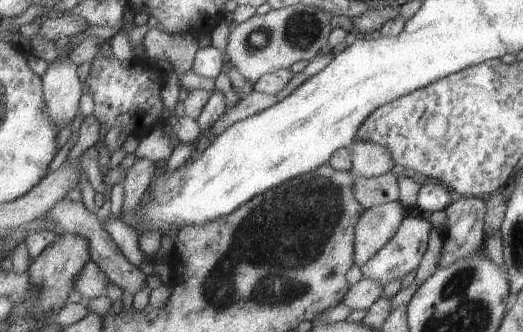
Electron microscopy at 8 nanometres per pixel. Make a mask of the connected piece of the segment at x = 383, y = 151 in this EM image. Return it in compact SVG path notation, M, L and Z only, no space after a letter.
M358 138L351 150L354 152L354 170L367 178L389 173L395 166L390 151L374 142Z

